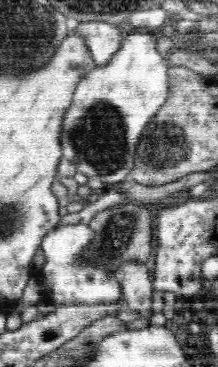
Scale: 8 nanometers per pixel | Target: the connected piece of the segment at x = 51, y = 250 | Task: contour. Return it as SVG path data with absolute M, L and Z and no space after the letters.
M73 224L64 225L63 227L56 227L50 230L49 233L43 237L41 249L45 255L45 262L42 268L36 273L43 291L46 293L46 299L54 302L57 306L64 304L116 304L119 299L122 299L122 289L119 282L120 276L107 271L104 267L99 265L83 265L81 258L83 248L89 245L91 239L95 237L95 232L91 230L89 224Z

